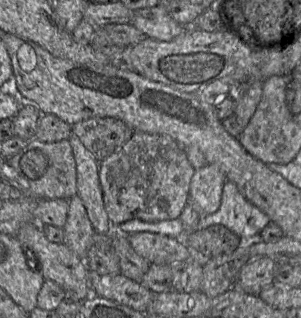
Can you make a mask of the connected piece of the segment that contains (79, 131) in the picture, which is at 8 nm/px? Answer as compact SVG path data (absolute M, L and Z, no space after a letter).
M112 117L80 121L72 126L72 132L99 162L120 149L134 133L123 121Z

